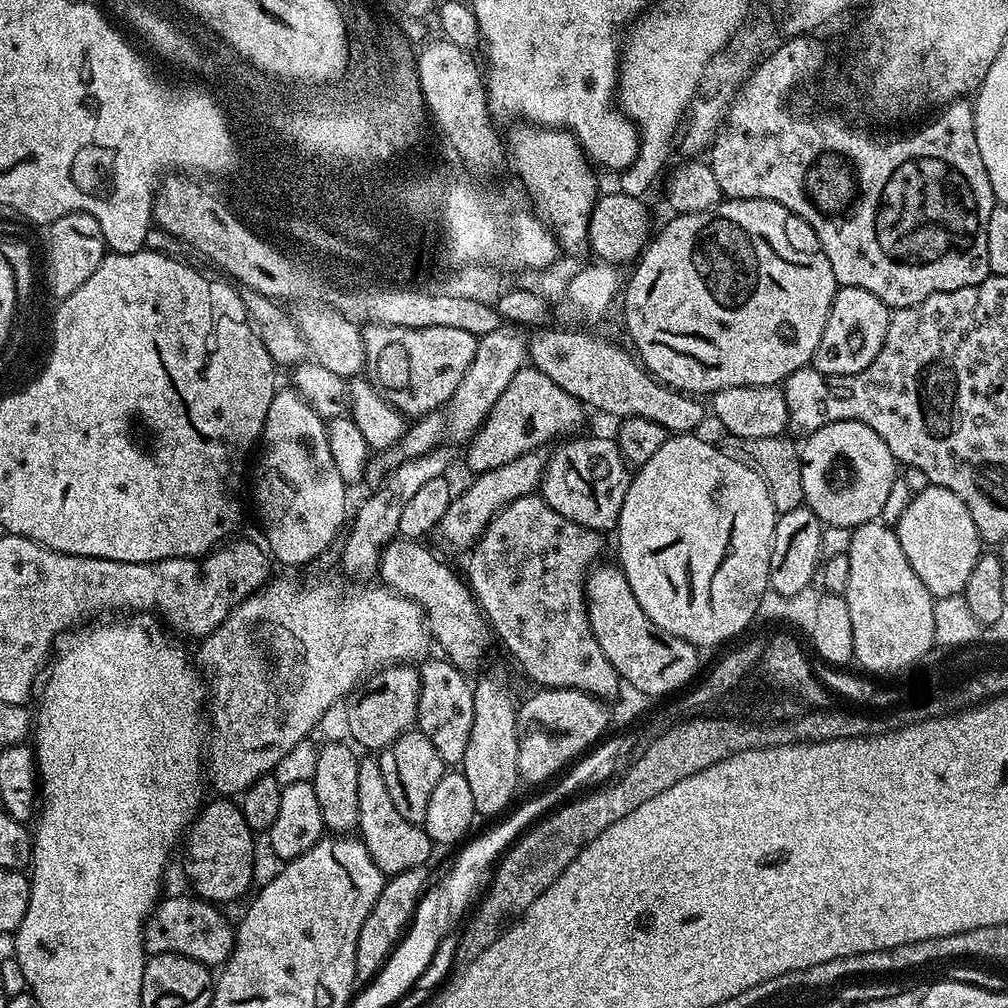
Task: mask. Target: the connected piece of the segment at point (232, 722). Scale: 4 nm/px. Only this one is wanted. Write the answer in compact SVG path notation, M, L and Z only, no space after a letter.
M288 576L282 577L281 580L269 579L268 583L263 588L259 588L253 596L247 596L209 636L203 637L201 644L204 645L200 648L201 665L199 664L199 667L202 669L207 687L210 689L210 743L206 748L206 772L210 777L211 787L213 784L220 791L217 793L221 797L239 797L250 785L258 782L258 778L275 773L278 762L282 762L282 758L286 758L286 754L290 754L290 750L294 750L294 746L305 743L311 737L308 735L319 726L320 719L340 699L343 701L349 694L355 693L373 672L387 668L390 664L420 662L429 655L428 621L424 619L424 610L420 605L376 582L348 583L352 584L343 584L340 580L310 580L303 584L302 581L291 580Z

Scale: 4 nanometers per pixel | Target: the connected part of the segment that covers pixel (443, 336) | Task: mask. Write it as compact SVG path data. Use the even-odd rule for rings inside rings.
M369 324L363 334L367 379L381 392L391 394L392 405L408 418L419 418L443 409L454 390L458 390L462 374L466 374L470 362L474 362L477 337L454 326L407 328Z

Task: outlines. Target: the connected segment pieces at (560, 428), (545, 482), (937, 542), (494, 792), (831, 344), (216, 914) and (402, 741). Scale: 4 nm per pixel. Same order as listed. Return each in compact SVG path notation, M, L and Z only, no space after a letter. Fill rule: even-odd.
M531 366L520 368L518 374L514 374L514 382L502 390L502 398L494 402L494 410L490 410L484 425L467 445L468 468L472 474L498 470L498 466L506 466L506 462L514 462L514 458L522 454L543 449L547 440L582 423L584 412L585 405L566 394L558 382L546 378L546 374Z
M611 435L580 436L577 440L566 441L553 456L547 457L538 492L550 507L561 512L570 522L581 524L601 534L608 534L615 529L622 514L622 502L626 502L626 490L631 481L630 465Z
M935 486L915 493L902 518L894 527L896 536L902 542L902 554L906 554L906 562L914 566L914 574L922 578L922 586L926 586L933 598L959 596L963 593L966 582L974 570L974 562L978 562L982 554L982 541L978 534L978 526L974 526L974 518L970 518L970 510L966 510L966 502L962 502L958 494L950 494L950 490Z
M484 676L475 681L472 693L474 726L470 726L470 742L466 742L462 771L466 782L470 782L470 794L474 797L477 813L481 817L496 818L508 808L506 806L516 792L516 784L521 783L518 770L520 731L516 725L518 708L515 703L512 705L511 690L496 676Z
M837 287L836 296L832 299L830 314L826 318L826 330L822 330L822 342L818 342L818 350L812 355L811 367L827 376L849 376L858 374L878 358L878 350L882 350L882 342L886 342L886 330L890 310L870 290L861 288Z
M195 894L172 896L161 899L152 910L152 915L144 921L144 951L158 954L182 954L194 958L194 962L209 966L223 965L236 946L236 930L233 921L223 916L217 905L201 900Z
M419 730L404 732L390 747L383 749L378 756L382 766L382 779L386 781L386 787L390 789L390 798L394 801L394 806L406 822L414 822L423 825L426 818L426 806L430 803L430 794L434 794L434 786L443 778L446 771L444 760L438 756L438 750L434 750L430 738L426 738Z

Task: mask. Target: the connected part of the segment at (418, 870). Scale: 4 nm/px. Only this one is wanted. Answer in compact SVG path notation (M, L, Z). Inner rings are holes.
M414 866L414 870L402 870L385 879L382 894L378 894L370 914L366 914L366 922L362 922L362 930L358 930L358 946L354 958L357 981L373 981L403 939L416 908L429 887L428 871L425 866Z

